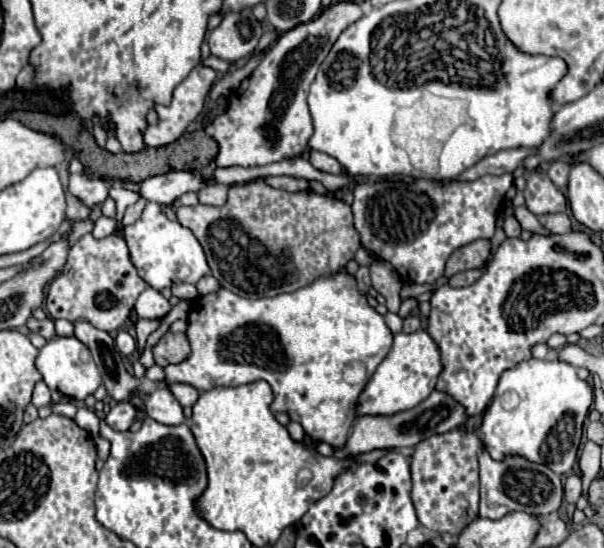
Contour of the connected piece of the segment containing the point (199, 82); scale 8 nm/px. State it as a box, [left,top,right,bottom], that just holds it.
[145,62,217,148]

